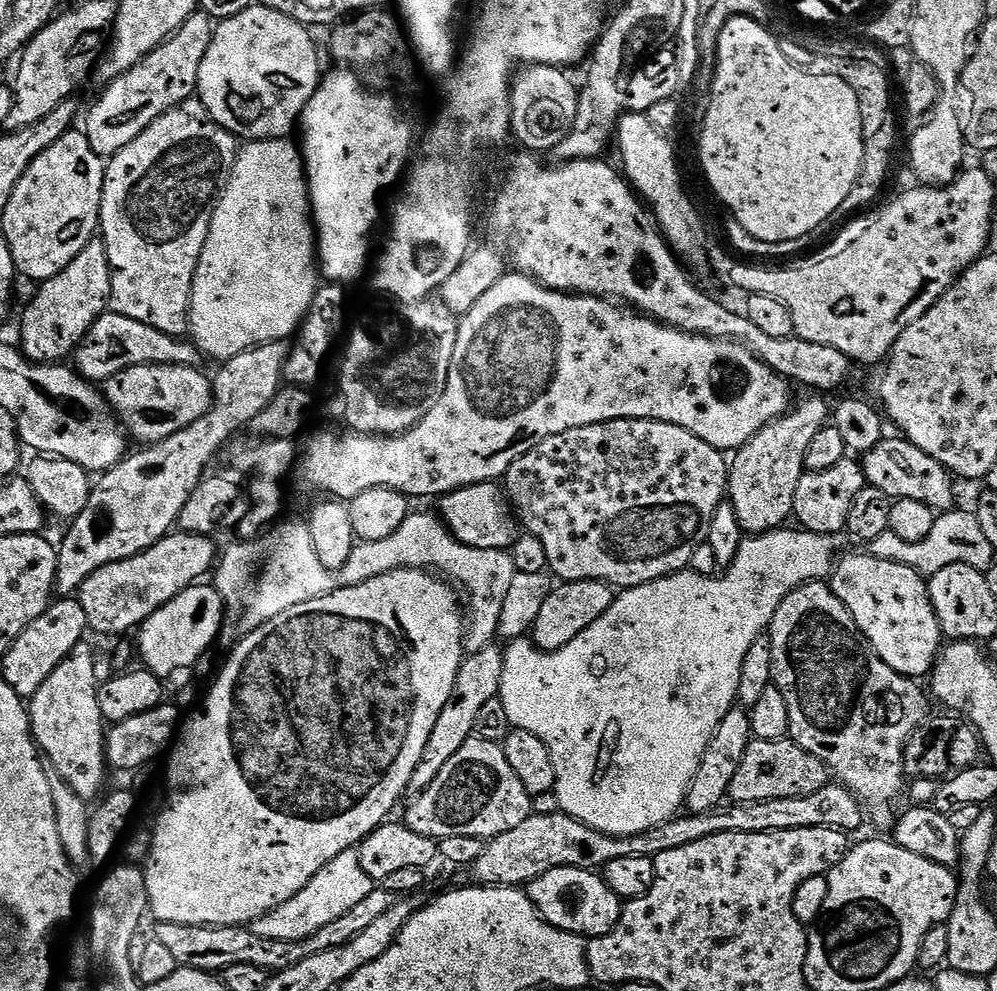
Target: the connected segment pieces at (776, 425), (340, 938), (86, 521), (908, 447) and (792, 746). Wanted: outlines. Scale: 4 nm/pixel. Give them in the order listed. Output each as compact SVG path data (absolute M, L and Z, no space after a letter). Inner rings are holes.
M812 394L809 400L804 400L800 405L789 411L788 415L781 416L773 424L767 424L758 435L748 441L743 448L735 453L736 457L731 457L728 469L728 490L727 499L734 506L734 514L738 514L738 522L748 534L763 534L775 532L781 527L784 519L792 516L794 506L794 490L798 490L798 482L805 474L804 463L806 462L806 452L810 450L810 444L814 438L823 430L830 420L830 404L823 395Z
M382 886L373 887L369 897L360 902L350 914L343 915L337 921L332 922L314 934L310 938L302 938L298 942L282 942L278 938L262 938L262 934L254 934L251 927L241 926L231 928L222 926L213 928L211 924L206 926L186 926L185 924L162 924L157 923L155 943L166 946L166 951L174 957L174 962L180 968L198 970L199 972L210 972L222 974L230 970L230 966L258 966L263 972L275 974L286 970L290 966L298 966L306 958L314 958L314 954L322 954L331 948L346 946L346 942L354 942L364 930L374 926L386 910L397 904L397 893L388 892Z
M284 342L261 344L234 358L223 361L212 380L212 399L208 411L191 424L178 430L170 438L160 440L157 444L141 447L141 452L133 451L125 455L112 469L103 473L93 483L92 493L86 502L86 510L78 514L67 525L68 533L64 541L59 541L56 550L56 587L61 597L72 598L77 595L86 578L96 570L101 570L114 562L132 559L139 552L146 551L173 531L182 512L182 506L190 500L190 494L199 486L206 475L208 463L216 456L216 451L231 438L232 432L249 425L257 413L273 400L282 387L284 364L288 360L289 345Z
M899 437L892 440L891 438L881 440L874 450L863 455L861 465L865 483L869 487L882 490L893 501L922 502L936 512L951 511L955 507L952 486L954 480L951 473L908 440Z
M790 738L753 739L746 750L746 758L742 758L742 766L738 766L738 774L734 774L734 782L730 782L728 795L732 804L762 804L771 800L818 794L818 790L825 788L828 783L830 773L824 763L814 758L814 754L802 750L802 746Z

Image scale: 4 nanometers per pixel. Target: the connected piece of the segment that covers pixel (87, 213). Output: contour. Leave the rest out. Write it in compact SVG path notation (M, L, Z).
M70 130L50 150L46 150L22 174L22 178L14 186L14 194L10 194L10 202L6 202L6 210L2 213L4 220L4 236L14 256L16 271L21 277L29 276L35 282L43 282L54 278L79 254L84 245L97 235L100 223L100 203L104 189L105 161L93 150L83 131Z

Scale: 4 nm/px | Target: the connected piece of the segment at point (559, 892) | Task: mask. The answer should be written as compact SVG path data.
M559 868L534 878L526 886L530 902L550 926L575 936L591 938L610 934L620 921L625 901L604 881L603 875L587 868Z

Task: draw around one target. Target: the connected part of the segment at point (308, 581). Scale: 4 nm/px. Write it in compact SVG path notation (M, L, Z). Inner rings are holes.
M307 523L284 524L281 528L275 528L273 527L267 533L268 537L265 535L263 538L248 538L240 542L244 544L232 544L225 552L223 549L214 568L215 591L224 599L227 619L230 624L232 620L233 626L240 631L240 634L255 632L278 614L282 614L294 606L302 606L302 602L310 602L320 596L329 596L338 587L337 577L328 572L326 566L322 566L322 562L318 562L318 554L314 554Z

